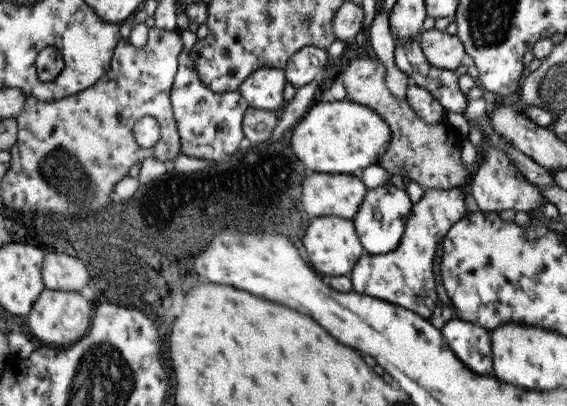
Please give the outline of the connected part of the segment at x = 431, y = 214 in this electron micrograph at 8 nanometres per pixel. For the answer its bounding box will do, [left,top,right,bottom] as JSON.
[348,187,467,321]

